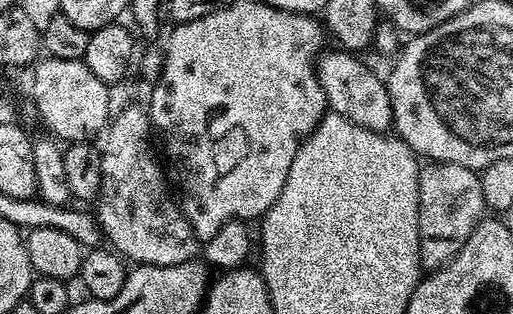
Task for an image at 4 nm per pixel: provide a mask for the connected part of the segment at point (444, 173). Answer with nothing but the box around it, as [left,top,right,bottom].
[419,161,484,272]

